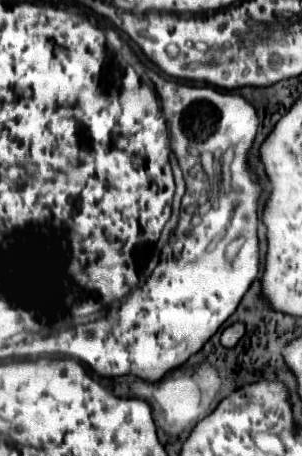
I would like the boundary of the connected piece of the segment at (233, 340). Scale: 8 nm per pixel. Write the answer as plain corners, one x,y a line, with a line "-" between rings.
237,322
237,324
229,326
229,328
225,328
223,334
221,334
221,346
225,346
225,348
233,348
233,346
241,340
243,332
245,332
245,326
243,326
241,322

